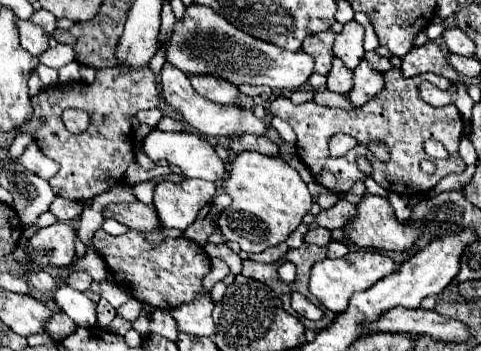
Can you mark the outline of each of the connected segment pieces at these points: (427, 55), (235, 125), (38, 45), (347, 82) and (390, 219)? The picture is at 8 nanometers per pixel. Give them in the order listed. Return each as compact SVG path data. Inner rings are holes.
M427 42L419 48L411 48L405 56L403 56L403 64L401 64L401 72L411 78L417 74L425 74L425 72L433 72L439 76L445 76L453 82L459 82L459 74L447 64L441 48L435 42Z
M163 64L161 70L161 86L163 86L163 98L165 104L171 106L173 110L177 110L181 114L181 118L195 128L199 134L203 136L223 136L223 138L237 138L241 134L255 134L255 136L265 136L267 134L267 124L259 118L255 118L255 114L247 108L241 108L237 104L215 104L207 98L203 98L199 92L193 90L193 86L189 84L187 76L181 70L175 70L175 66L167 66Z
M17 20L15 24L19 30L19 44L23 46L23 50L31 52L33 56L41 56L49 48L49 34L41 26L35 26L29 20Z
M335 58L327 74L327 90L347 94L351 92L351 86L353 86L353 72L343 62L339 62L339 58Z
M365 194L357 208L359 208L357 218L349 226L345 226L345 232L349 234L349 238L355 246L377 248L377 250L387 250L387 252L405 252L405 250L411 250L415 240L421 236L421 230L413 222L397 220L395 210L387 198Z

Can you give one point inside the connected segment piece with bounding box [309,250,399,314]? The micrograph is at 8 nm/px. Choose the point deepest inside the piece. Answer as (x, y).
(333, 282)

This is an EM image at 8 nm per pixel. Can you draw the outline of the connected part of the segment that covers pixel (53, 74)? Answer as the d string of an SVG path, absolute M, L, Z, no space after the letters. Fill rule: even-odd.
M40 65L37 67L36 72L38 73L41 81L46 87L55 86L51 84L58 84L58 72L55 69L40 69Z

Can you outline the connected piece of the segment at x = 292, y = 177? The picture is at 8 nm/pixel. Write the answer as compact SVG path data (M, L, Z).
M257 152L237 154L237 158L231 162L225 190L233 202L221 212L217 224L227 240L237 242L241 250L249 254L257 254L285 242L287 236L297 230L313 204L307 184L301 180L297 170L293 170L281 158L259 156Z

